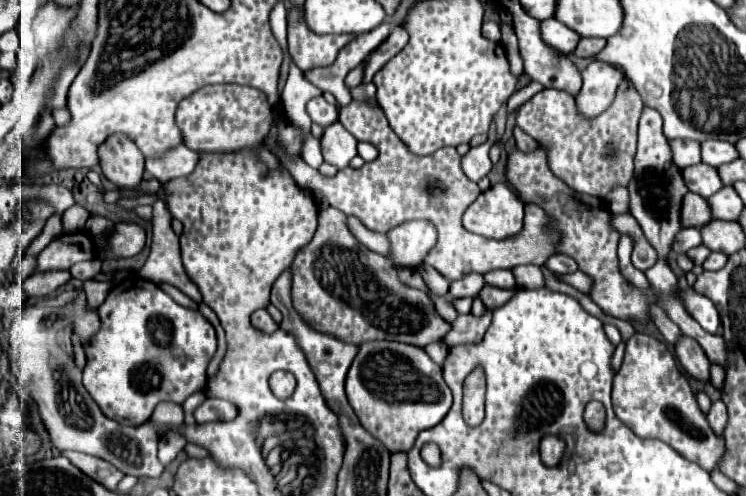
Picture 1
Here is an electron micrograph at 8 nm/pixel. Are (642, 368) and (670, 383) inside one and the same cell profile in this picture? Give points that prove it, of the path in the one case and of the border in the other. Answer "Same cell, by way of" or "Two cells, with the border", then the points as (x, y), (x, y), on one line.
Same cell, by way of (658, 371)

